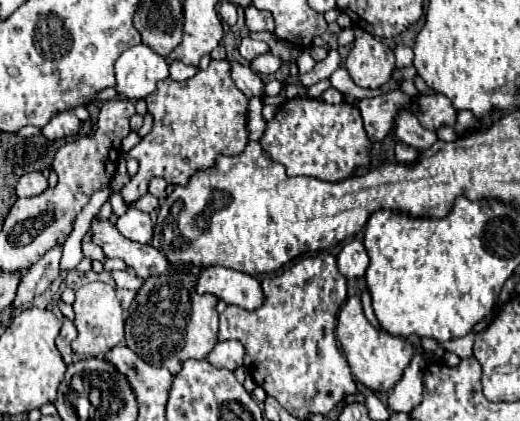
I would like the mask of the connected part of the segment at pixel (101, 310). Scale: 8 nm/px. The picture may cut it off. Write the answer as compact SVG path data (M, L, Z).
M93 281L93 283L83 285L81 289L77 289L73 309L75 309L75 321L73 323L79 331L79 337L71 343L71 349L77 355L83 355L83 357L103 355L103 353L111 351L123 339L125 317L123 317L121 303L115 295L115 289L111 285L101 283L101 281Z

